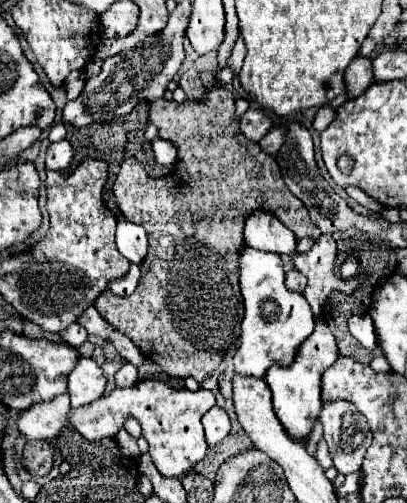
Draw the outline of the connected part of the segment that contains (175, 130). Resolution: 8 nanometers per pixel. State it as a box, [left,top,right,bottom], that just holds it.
[94,86,320,382]

